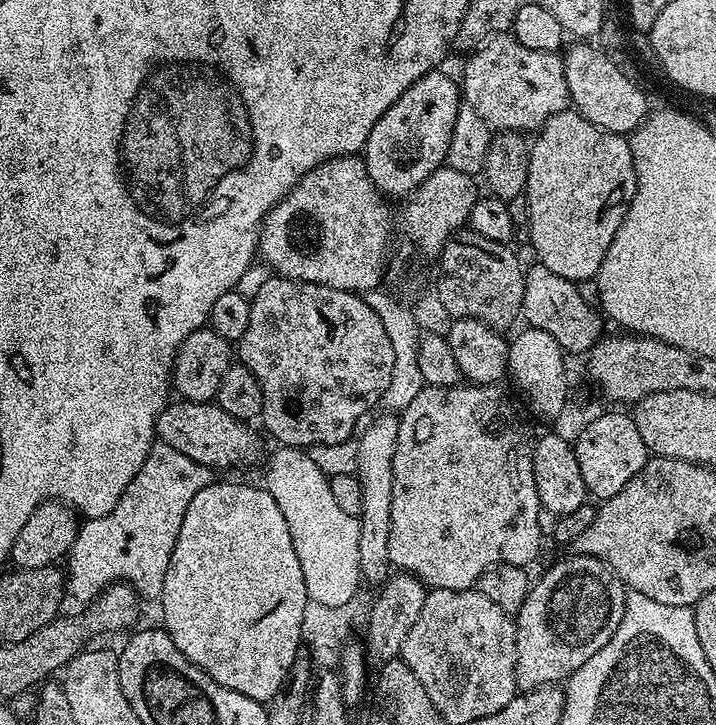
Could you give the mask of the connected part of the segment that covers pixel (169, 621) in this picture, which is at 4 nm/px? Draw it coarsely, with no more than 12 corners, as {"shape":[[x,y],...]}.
{"shape":[[207,484],[158,598],[194,666],[267,702],[308,602],[268,489]]}

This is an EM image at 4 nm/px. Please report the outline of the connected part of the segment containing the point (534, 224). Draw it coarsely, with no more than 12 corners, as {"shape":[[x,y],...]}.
{"shape":[[554,114],[530,144],[528,236],[591,280],[636,193],[632,145]]}

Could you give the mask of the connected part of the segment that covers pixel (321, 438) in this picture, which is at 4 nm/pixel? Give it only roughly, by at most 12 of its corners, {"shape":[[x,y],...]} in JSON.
{"shape":[[269,275],[238,360],[263,431],[351,441],[394,351],[363,295]]}

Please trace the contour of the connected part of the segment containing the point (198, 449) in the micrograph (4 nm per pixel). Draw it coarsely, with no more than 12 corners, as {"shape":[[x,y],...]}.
{"shape":[[176,398],[156,440],[213,470],[260,460],[261,433],[215,402]]}

